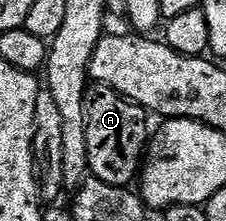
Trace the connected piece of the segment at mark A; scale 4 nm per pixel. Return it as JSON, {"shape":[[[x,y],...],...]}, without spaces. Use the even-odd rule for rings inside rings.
{"shape":[[[89,83],[88,92],[84,95],[86,110],[86,146],[88,147],[88,171],[102,182],[113,184],[119,188],[131,185],[137,179],[150,143],[150,128],[148,132],[149,113],[139,104],[128,100],[121,92],[113,90],[109,84]]]}

